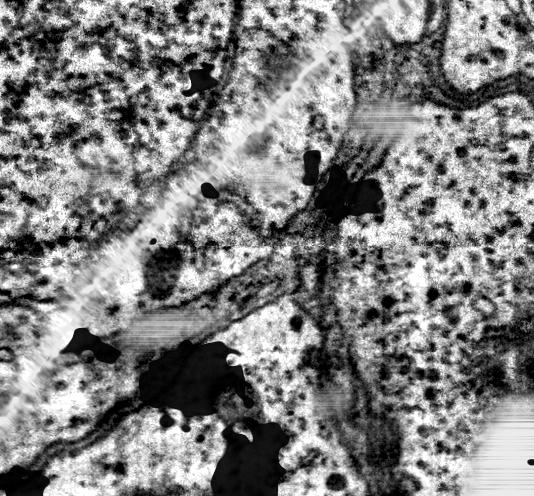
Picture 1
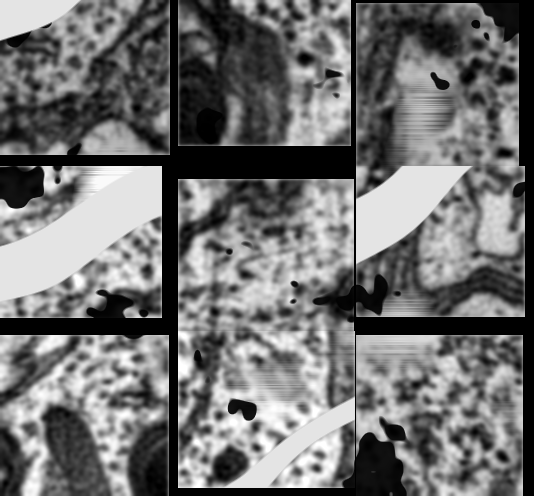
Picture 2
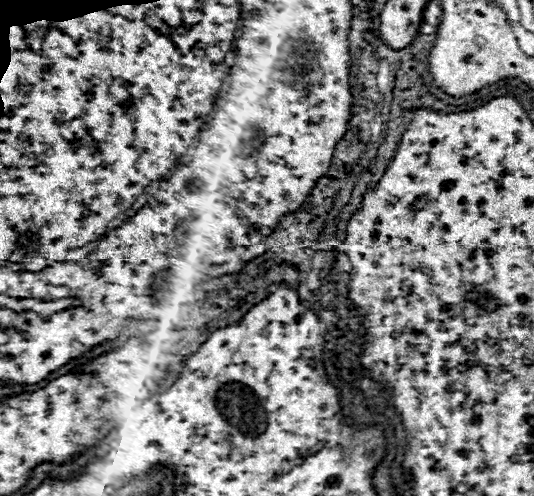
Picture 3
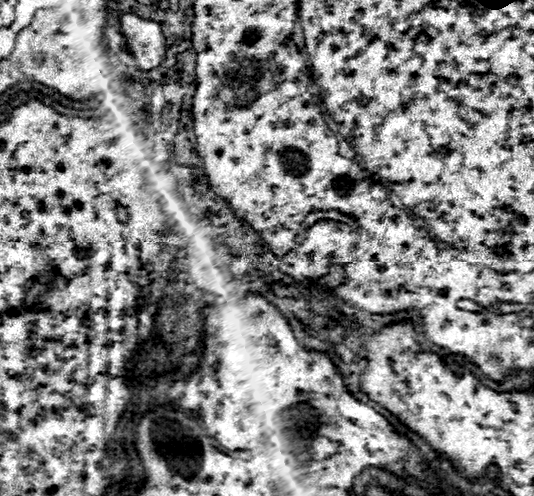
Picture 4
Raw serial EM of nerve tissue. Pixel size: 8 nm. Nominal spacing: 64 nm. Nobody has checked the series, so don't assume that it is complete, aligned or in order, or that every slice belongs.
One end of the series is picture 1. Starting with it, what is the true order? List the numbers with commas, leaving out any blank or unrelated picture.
1, 3, 4, 2

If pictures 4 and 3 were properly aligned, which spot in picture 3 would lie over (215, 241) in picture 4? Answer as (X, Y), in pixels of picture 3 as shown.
(322, 223)

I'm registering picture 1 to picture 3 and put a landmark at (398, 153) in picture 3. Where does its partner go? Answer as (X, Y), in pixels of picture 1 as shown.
(401, 154)

